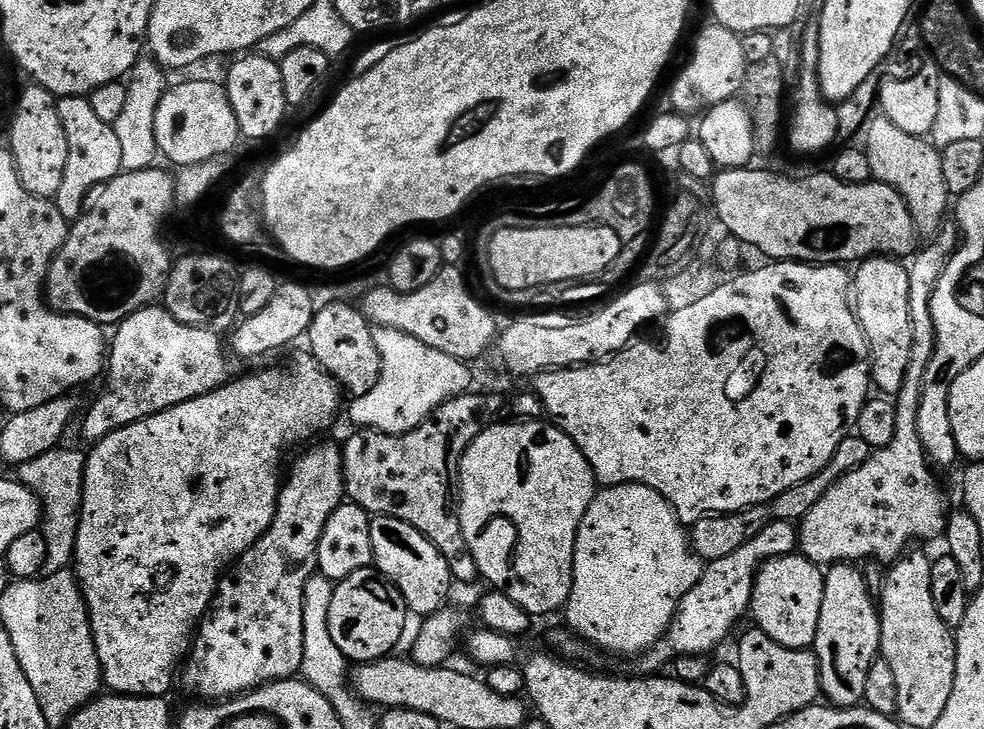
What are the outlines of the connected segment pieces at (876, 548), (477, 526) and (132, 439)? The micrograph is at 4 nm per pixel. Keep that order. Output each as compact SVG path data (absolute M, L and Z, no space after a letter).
M945 222L940 225L939 232L931 237L932 240L924 249L911 257L912 264L907 265L908 277L910 278L910 322L912 323L912 349L908 351L908 365L904 367L904 378L902 390L895 397L896 417L898 426L894 434L894 440L890 446L873 451L873 454L863 466L853 472L848 472L822 494L818 506L806 514L806 518L798 524L798 552L805 556L810 562L821 566L833 564L847 564L849 562L860 562L856 560L885 560L891 562L903 556L906 549L916 539L932 540L943 537L944 527L948 521L950 505L944 501L944 492L936 481L937 473L924 453L922 440L918 438L918 406L920 405L920 394L922 378L926 366L934 363L936 354L936 327L932 317L932 295L940 281L942 270L950 262L958 247L958 228L955 223Z
M525 420L523 422L508 422L512 424L492 424L481 427L480 432L468 444L468 449L464 451L460 458L460 471L458 473L458 515L460 517L460 529L466 538L466 546L470 546L470 554L474 554L474 562L478 566L481 577L489 580L491 587L498 592L505 592L510 598L510 602L518 602L522 610L526 610L529 616L539 618L548 616L551 612L556 612L567 605L572 589L572 571L574 570L574 546L576 545L576 535L580 529L582 518L590 506L590 502L595 498L598 485L596 476L592 473L590 462L578 450L576 443L557 428L555 423L541 422L540 420Z
M311 358L296 360L284 369L264 368L261 372L252 372L249 376L242 377L241 380L233 379L223 388L215 388L210 394L194 398L190 402L182 402L164 412L155 412L153 416L147 416L144 420L110 433L93 447L96 449L92 454L90 452L90 456L92 460L96 459L100 468L89 467L84 477L83 500L76 522L74 575L80 583L84 605L88 608L94 646L98 650L100 675L109 693L141 698L167 697L167 692L172 688L172 671L175 670L176 663L178 668L185 659L190 641L216 595L222 573L248 552L250 546L254 546L254 542L258 542L261 534L272 524L276 513L276 499L280 497L282 487L280 459L284 456L284 447L287 444L300 444L331 426L332 419L336 416L336 392L338 393L337 385L318 361Z

